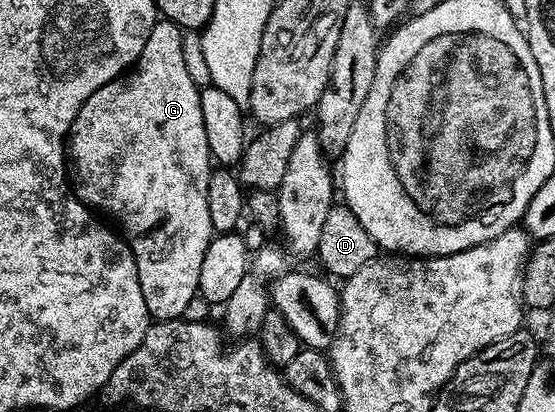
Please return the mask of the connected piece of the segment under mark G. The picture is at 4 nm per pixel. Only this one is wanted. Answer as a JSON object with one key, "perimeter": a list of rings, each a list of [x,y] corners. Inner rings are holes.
{"perimeter":[[[167,20],[156,21],[150,32],[150,37],[146,40],[146,48],[142,48],[140,59],[137,60],[135,66],[131,67],[123,76],[98,88],[98,92],[94,92],[94,96],[90,96],[90,100],[86,100],[86,104],[82,104],[70,131],[70,178],[74,183],[76,198],[85,206],[95,208],[101,215],[109,214],[113,218],[111,221],[125,234],[124,239],[131,249],[138,268],[143,300],[146,301],[149,317],[155,321],[181,317],[190,300],[197,297],[197,294],[213,306],[224,305],[225,302],[228,302],[231,293],[238,288],[239,281],[247,274],[250,264],[250,252],[246,250],[246,244],[243,238],[238,236],[239,233],[214,236],[210,224],[210,212],[207,211],[207,185],[214,168],[206,139],[206,127],[202,125],[201,87],[196,86],[194,80],[190,80],[190,75],[186,72],[186,63],[182,60],[183,39],[184,31],[179,26],[175,26],[174,23]]]}

